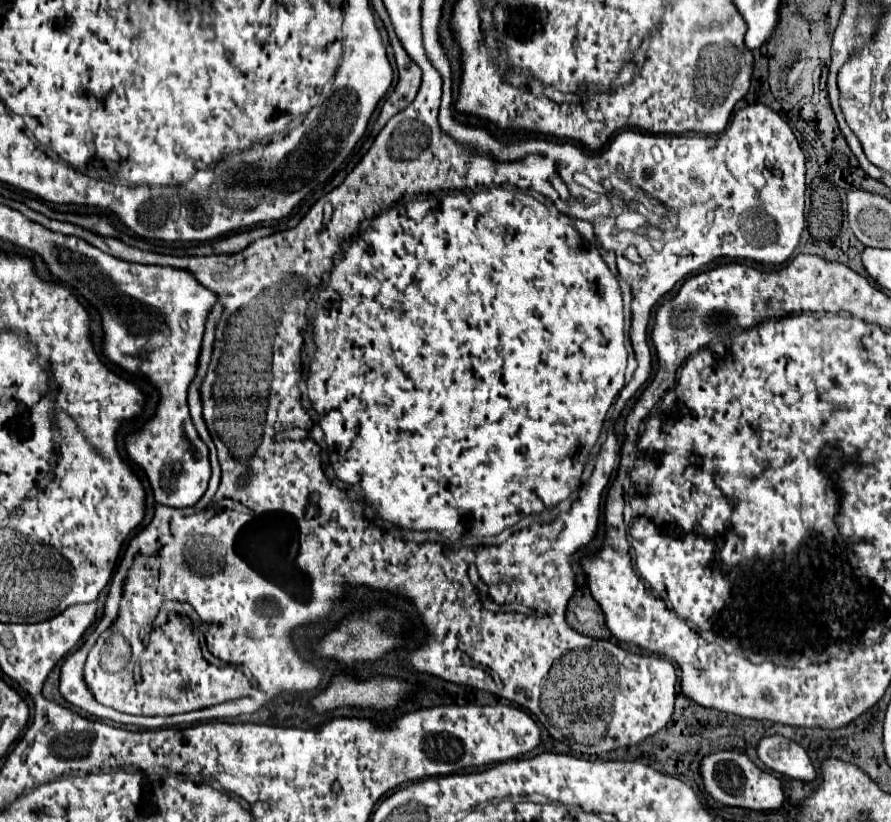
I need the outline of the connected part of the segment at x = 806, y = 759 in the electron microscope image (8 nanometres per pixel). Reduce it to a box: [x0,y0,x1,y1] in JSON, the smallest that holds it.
[758,736,816,782]

